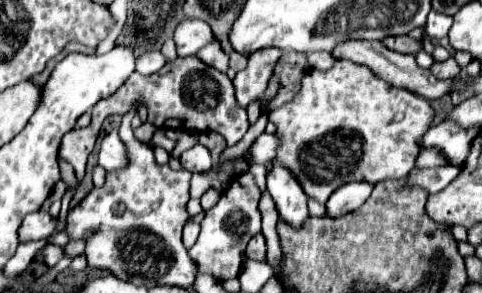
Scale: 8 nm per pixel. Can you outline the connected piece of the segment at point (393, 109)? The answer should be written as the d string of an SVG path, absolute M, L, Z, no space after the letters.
M335 61L327 71L309 69L301 77L301 89L295 97L281 109L271 111L271 121L277 125L277 133L283 143L279 147L277 159L297 175L307 197L327 203L329 195L351 181L379 183L383 179L401 179L413 167L421 151L421 137L433 123L435 111L427 99L399 87L391 87L387 81L379 79L369 67L361 67L353 61Z

